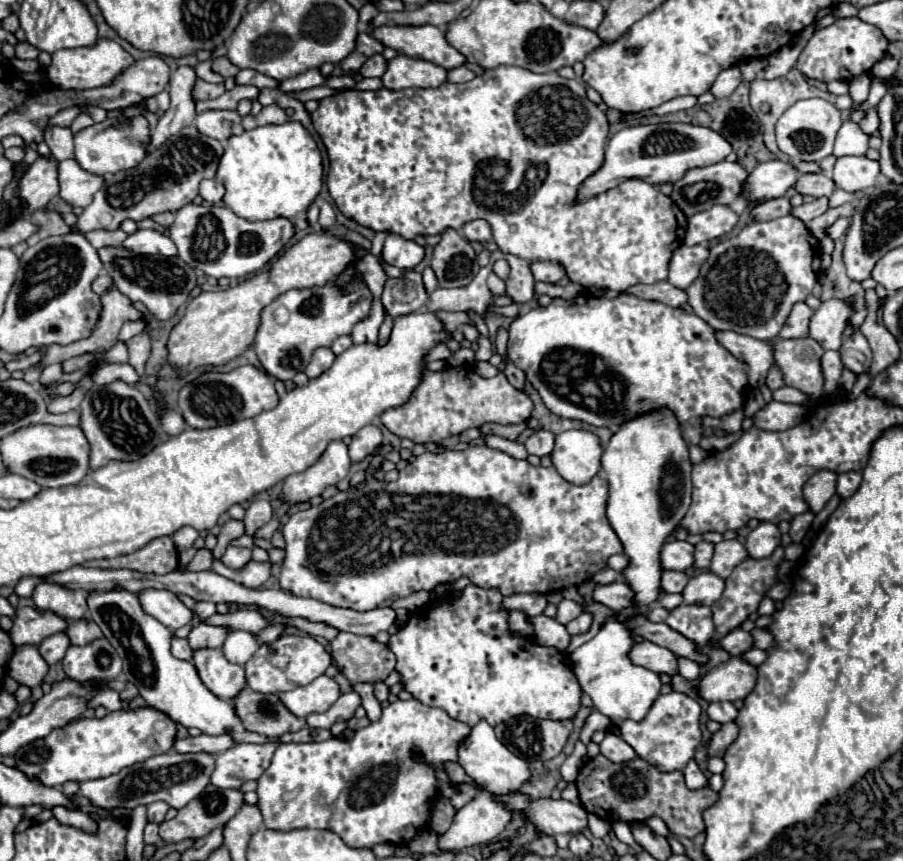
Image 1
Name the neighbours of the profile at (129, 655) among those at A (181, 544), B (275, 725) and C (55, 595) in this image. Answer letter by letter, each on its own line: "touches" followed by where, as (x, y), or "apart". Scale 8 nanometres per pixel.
A: apart
B: touches (235, 713)
C: touches (87, 604)

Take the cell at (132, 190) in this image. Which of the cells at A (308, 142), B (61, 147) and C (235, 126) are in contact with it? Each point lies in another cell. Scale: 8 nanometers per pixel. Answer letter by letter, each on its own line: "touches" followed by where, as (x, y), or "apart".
A: touches (219, 161)
B: apart
C: touches (208, 135)

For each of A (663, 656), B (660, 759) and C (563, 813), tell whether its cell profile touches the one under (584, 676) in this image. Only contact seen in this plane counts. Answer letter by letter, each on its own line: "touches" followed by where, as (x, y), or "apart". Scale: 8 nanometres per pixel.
A: touches (640, 665)
B: touches (643, 716)
C: apart

